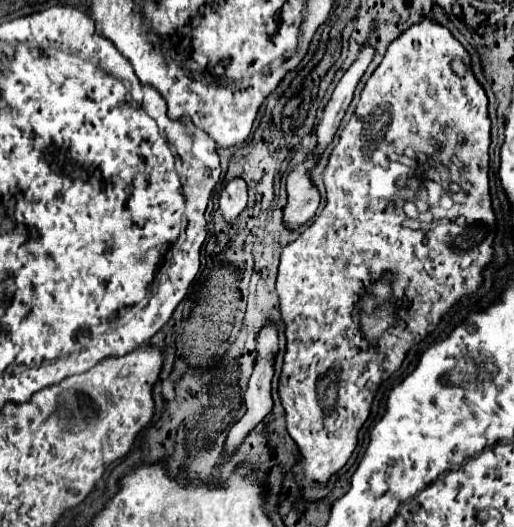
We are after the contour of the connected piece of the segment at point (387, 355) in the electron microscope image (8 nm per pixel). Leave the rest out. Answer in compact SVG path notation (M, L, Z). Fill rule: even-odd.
M425 19L417 25L411 25L397 37L381 65L369 77L357 109L351 121L339 135L339 143L329 155L329 163L323 171L323 183L327 189L327 205L319 217L287 247L281 251L281 263L277 273L277 295L279 311L285 323L286 352L283 369L279 377L279 397L287 417L287 431L297 443L305 463L303 473L307 481L327 485L329 477L335 475L351 457L357 447L357 433L367 421L373 405L375 391L385 373L399 363L403 363L411 345L425 339L437 325L443 315L465 295L473 295L483 285L483 271L495 259L495 233L497 233L497 215L493 211L491 191L489 191L489 145L491 145L491 119L487 111L487 95L477 77L471 71L469 51L453 37L453 33L437 23L435 19ZM385 147L413 147L415 153L425 153L435 163L445 165L451 171L453 183L459 183L463 191L455 195L455 201L461 205L455 207L457 215L467 219L465 227L455 229L451 225L443 227L413 227L405 223L405 217L391 217L389 207L383 199L369 197L369 181L365 175L367 165L379 161L377 155L385 155ZM383 273L395 273L397 283L393 285L397 305L411 301L409 313L399 313L407 327L395 323L387 329L385 337L379 341L377 349L365 351L365 339L357 331L357 321L364 306L353 308L363 294L371 294L371 286ZM387 337L393 343L403 345L385 345Z

